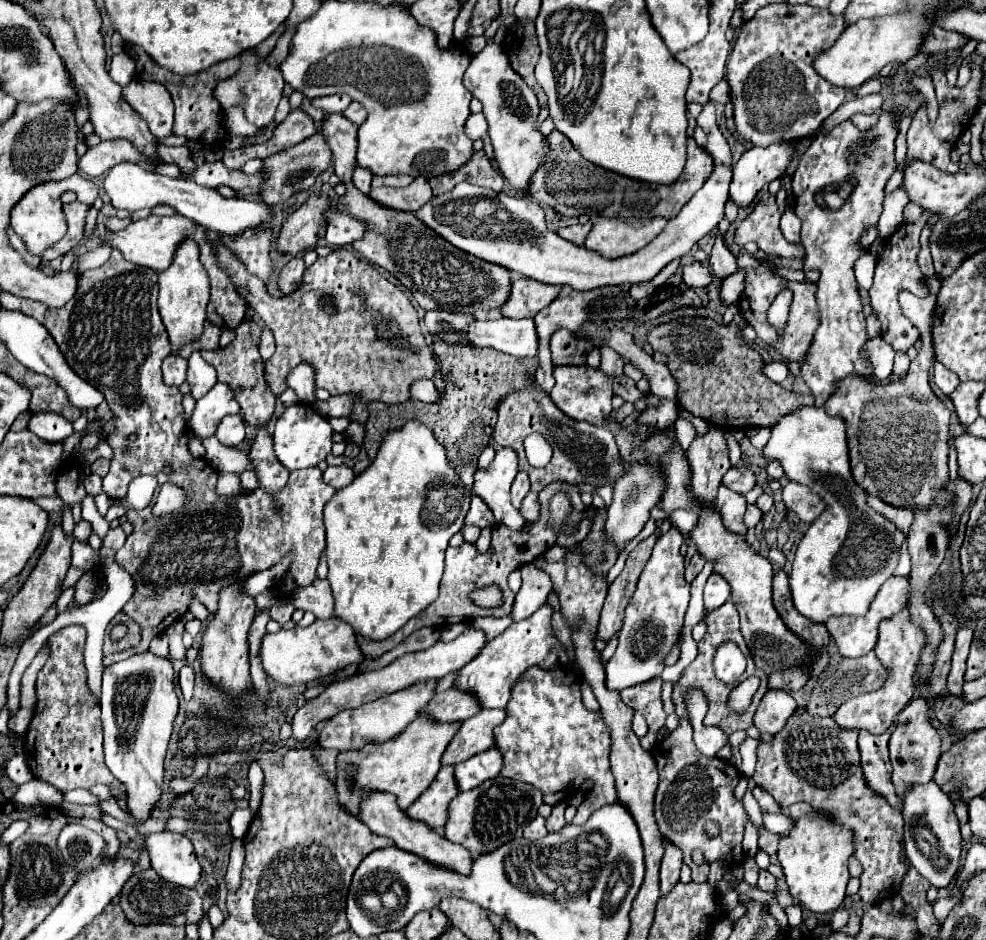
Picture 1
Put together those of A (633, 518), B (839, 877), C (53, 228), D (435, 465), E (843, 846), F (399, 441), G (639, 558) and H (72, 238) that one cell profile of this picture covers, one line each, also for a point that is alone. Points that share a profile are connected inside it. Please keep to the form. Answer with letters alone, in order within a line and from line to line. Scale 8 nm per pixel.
A
B E
C
D F
G
H

